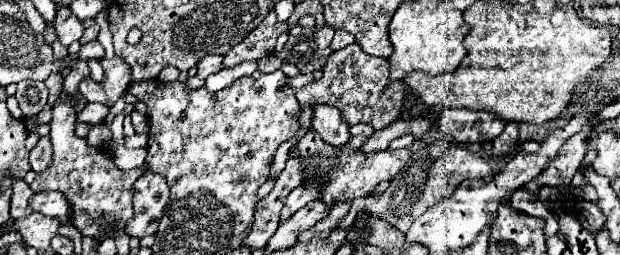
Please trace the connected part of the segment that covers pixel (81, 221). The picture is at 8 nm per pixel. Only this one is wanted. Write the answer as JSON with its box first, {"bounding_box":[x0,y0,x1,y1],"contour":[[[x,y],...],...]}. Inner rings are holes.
{"bounding_box":[29,101,145,239],"contour":[[[55,101],[51,117],[53,159],[49,167],[29,185],[33,191],[61,191],[71,207],[71,223],[83,237],[115,239],[125,233],[127,221],[133,217],[133,183],[145,173],[145,165],[123,171],[115,165],[113,155],[105,147],[93,147],[85,137],[77,137],[73,127],[65,125],[65,101]]]}

